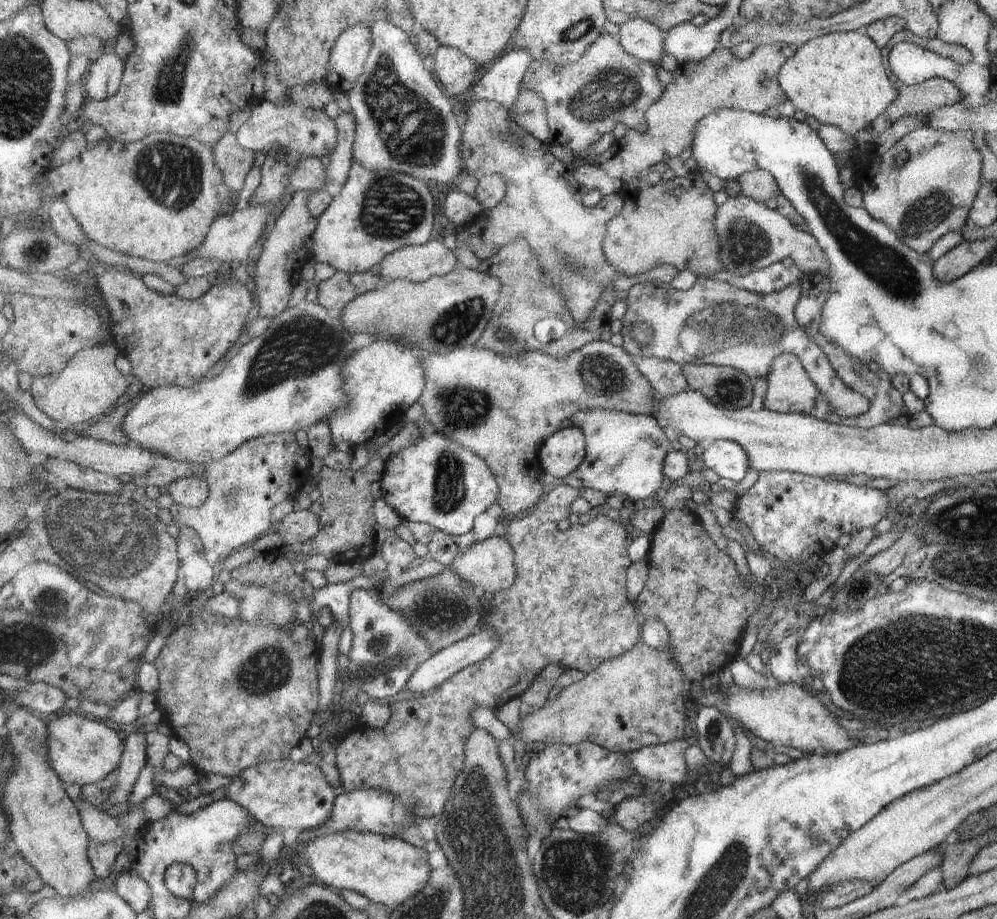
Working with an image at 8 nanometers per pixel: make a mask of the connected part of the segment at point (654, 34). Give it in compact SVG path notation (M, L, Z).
M639 18L622 24L617 37L628 53L658 66L665 56L665 34L656 24Z

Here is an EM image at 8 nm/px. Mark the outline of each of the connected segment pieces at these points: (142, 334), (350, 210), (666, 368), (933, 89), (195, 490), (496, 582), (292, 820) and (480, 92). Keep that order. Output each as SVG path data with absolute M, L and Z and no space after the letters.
M109 266L107 271L99 278L99 289L103 295L103 298L105 299L107 308L109 308L109 312L111 312L109 324L110 330L112 331L113 340L117 343L122 355L124 355L130 361L130 364L132 365L132 375L136 375L143 383L144 389L149 388L149 391L167 385L177 385L182 386L183 388L189 388L190 386L199 384L201 380L205 380L205 378L207 378L205 375L207 375L209 370L212 370L212 367L217 366L217 364L219 364L223 358L225 358L225 354L229 352L231 346L237 342L237 338L239 338L243 327L246 328L247 323L254 316L257 306L257 304L255 304L252 288L250 286L241 284L241 282L239 282L236 278L229 280L229 284L227 284L227 282L223 282L223 284L213 285L198 299L189 300L179 298L174 294L161 294L158 291L151 290L151 288L145 284L145 281L142 279L142 277L138 276L133 271L123 268L111 268Z
M352 161L347 184L318 218L314 236L316 260L331 264L337 271L357 274L379 268L386 256L402 248L429 243L435 220L432 191L432 186L415 177L384 170L373 172Z
M633 353L632 359L639 372L647 377L660 399L681 394L689 390L688 380L684 378L682 366L672 360L660 358L643 358Z
M907 29L900 30L896 32L889 38L887 44L883 46L883 48L879 49L880 55L882 56L883 70L886 72L887 78L890 80L891 86L896 91L895 100L891 101L891 104L873 121L871 122L869 129L873 134L881 134L886 128L889 128L892 123L894 123L897 118L901 118L901 116L907 116L907 114L928 114L929 112L933 112L933 110L937 110L938 108L952 105L961 101L961 94L959 94L959 90L953 86L949 81L945 79L940 79L938 77L934 77L932 79L925 80L924 82L914 85L913 87L906 87L895 78L895 75L891 72L888 63L886 62L886 57L888 56L889 50L893 48L893 46L899 44L899 42L905 42L905 40L919 40L916 36L913 36L911 32Z
M199 476L183 478L168 486L168 494L177 504L199 508L210 499L210 482Z
M493 536L487 540L473 543L463 554L458 554L450 564L451 570L459 573L463 580L479 588L487 597L503 590L509 590L513 586L518 569L515 568L515 553L504 536Z
M291 758L256 764L225 788L225 799L234 800L247 808L262 827L293 828L297 831L327 824L337 796L318 764L296 762Z
M510 48L508 51L493 62L493 67L490 70L483 72L481 78L474 85L473 90L469 91L469 100L465 101L464 96L458 99L459 105L465 102L479 102L482 100L495 101L499 104L503 104L505 108L513 110L515 104L517 104L517 98L521 94L521 84L524 82L527 69L534 61L533 56L529 50L523 50L523 48Z

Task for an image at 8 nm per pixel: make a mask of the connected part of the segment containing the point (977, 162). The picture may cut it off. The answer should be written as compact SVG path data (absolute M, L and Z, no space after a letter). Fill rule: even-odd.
M927 126L916 128L905 134L905 136L903 136L901 140L897 140L887 152L884 152L879 156L880 159L879 164L877 164L877 172L874 173L873 178L865 178L865 180L859 178L859 180L857 180L857 188L861 190L862 209L867 212L873 220L883 222L887 228L890 228L891 232L893 232L893 234L895 234L895 236L897 236L907 248L910 248L913 252L917 252L917 254L927 253L935 241L943 236L943 234L960 230L960 228L967 223L967 215L971 208L971 203L975 200L975 194L977 194L977 190L979 190L981 178L981 154L975 150L971 138L973 138L973 132L969 132L969 130L967 130L967 132L965 132L965 130L938 131ZM901 152L908 152L908 156L903 160L903 164L895 164L893 160L895 160L895 156L899 156Z

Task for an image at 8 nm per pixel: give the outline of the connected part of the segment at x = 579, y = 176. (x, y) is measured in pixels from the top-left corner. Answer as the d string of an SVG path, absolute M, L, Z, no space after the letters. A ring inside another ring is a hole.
M582 162L572 165L574 177L586 190L599 190L603 196L619 193L624 187L622 179L616 179L603 172L598 164Z

